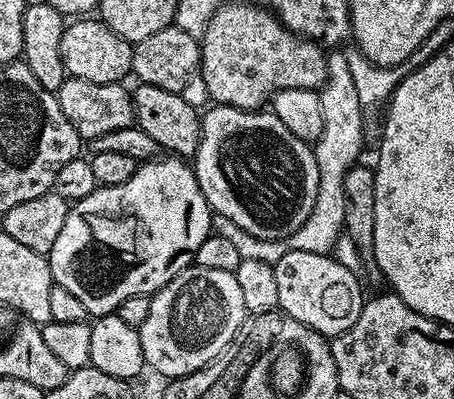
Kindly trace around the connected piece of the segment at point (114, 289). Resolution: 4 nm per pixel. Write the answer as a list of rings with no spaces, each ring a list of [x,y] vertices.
[[[153,157],[148,162],[139,164],[136,172],[132,174],[128,181],[122,181],[122,185],[97,186],[96,190],[90,193],[89,196],[82,197],[69,206],[66,222],[62,225],[62,233],[58,233],[58,241],[54,241],[54,249],[50,249],[50,253],[46,258],[52,270],[53,284],[68,290],[69,293],[74,293],[74,297],[78,297],[78,301],[82,301],[82,305],[86,305],[89,316],[99,317],[115,313],[118,305],[122,305],[122,301],[126,301],[126,297],[138,297],[139,295],[151,297],[155,295],[174,276],[193,266],[196,254],[198,253],[198,245],[202,245],[202,241],[206,241],[206,237],[213,234],[212,216],[214,212],[208,206],[206,197],[198,185],[195,170],[189,164],[187,167],[184,163],[187,162],[180,157]]]

